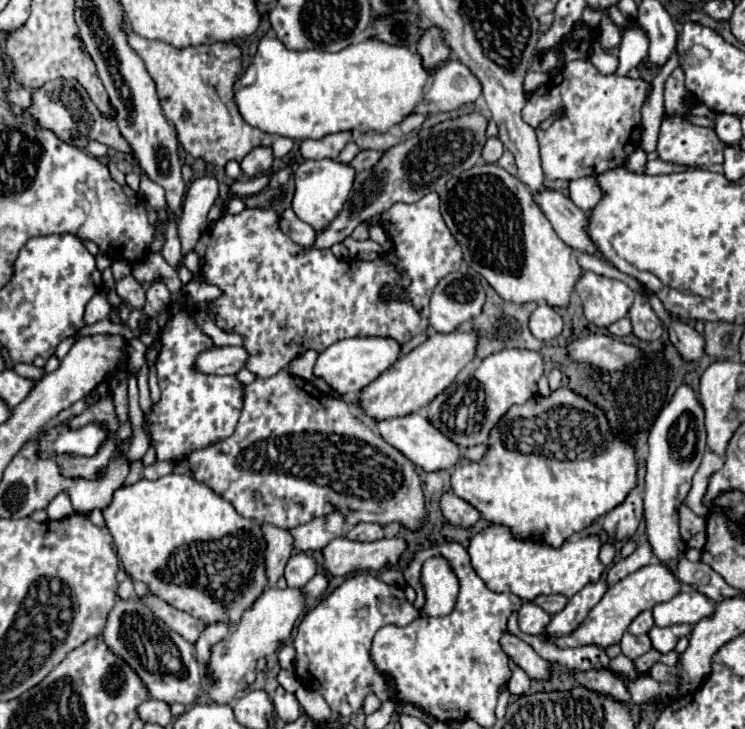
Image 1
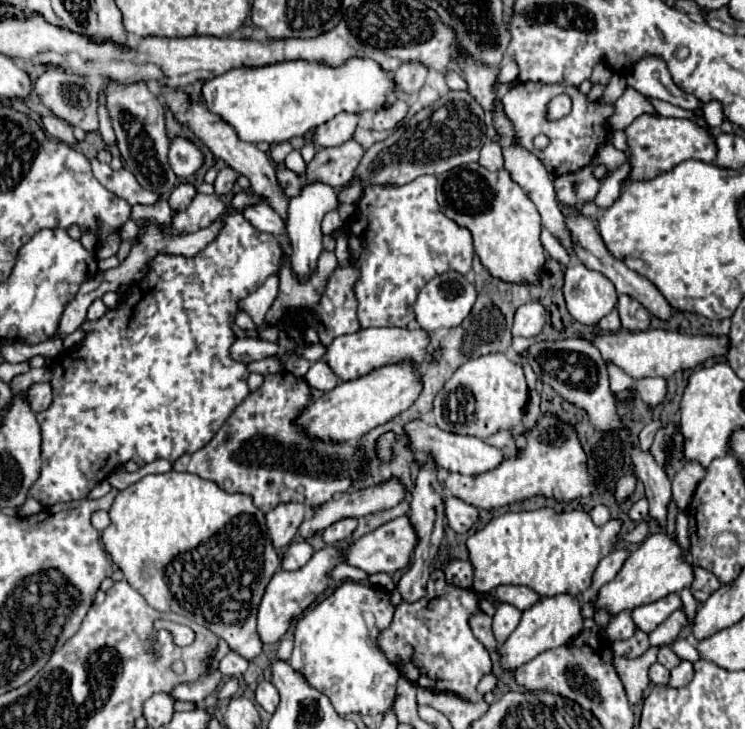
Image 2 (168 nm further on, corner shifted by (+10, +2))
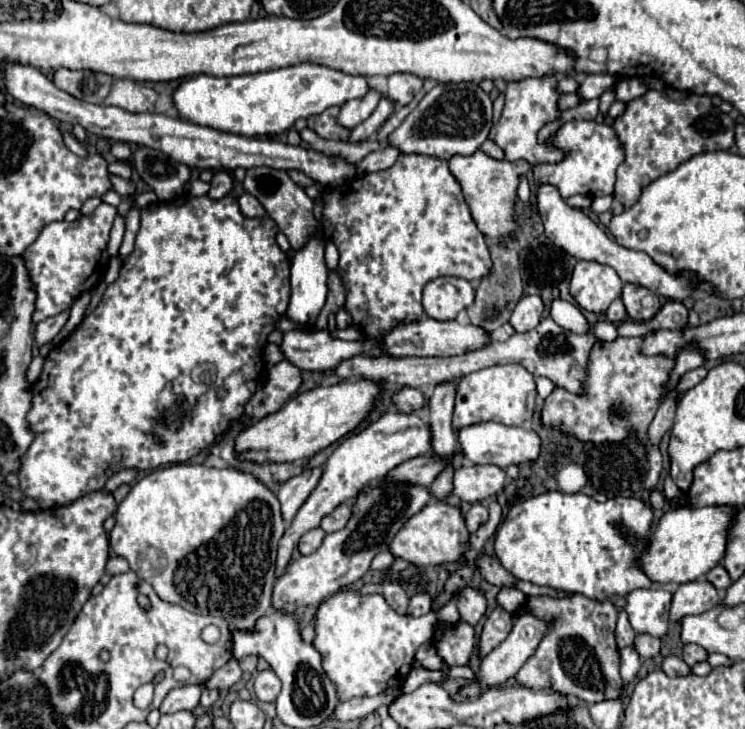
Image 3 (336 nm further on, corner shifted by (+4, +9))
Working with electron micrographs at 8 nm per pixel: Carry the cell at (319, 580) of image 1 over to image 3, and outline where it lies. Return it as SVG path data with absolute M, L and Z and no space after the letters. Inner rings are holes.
M382 552L382 554L378 554L376 558L374 558L374 570L386 570L386 568L390 568L392 564L394 564L394 554L392 552Z

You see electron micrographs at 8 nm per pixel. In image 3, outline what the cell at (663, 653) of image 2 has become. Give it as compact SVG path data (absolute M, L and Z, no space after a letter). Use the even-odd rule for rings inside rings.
M686 644L684 646L684 652L682 652L682 660L688 664L688 666L694 666L698 662L704 662L708 660L708 652L696 644Z

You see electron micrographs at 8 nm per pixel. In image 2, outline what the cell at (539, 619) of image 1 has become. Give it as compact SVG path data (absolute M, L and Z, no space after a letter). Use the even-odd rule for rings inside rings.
M500 603L496 607L496 615L494 615L494 637L498 643L504 643L510 633L518 627L522 617L522 611L518 611L514 605L508 603Z

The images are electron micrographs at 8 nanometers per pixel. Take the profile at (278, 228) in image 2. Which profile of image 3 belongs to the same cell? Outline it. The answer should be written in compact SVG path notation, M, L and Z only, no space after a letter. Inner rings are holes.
M242 194L240 198L238 198L238 204L240 204L240 212L244 214L244 216L264 216L266 214L266 210L262 208L262 204L252 196L252 194Z

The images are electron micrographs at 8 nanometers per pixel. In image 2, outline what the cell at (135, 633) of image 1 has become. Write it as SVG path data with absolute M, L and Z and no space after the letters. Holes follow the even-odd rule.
M216 671L212 675L198 679L198 681L192 681L186 685L176 685L170 691L170 697L176 701L192 701L192 703L200 705L206 699L206 695L210 695L218 687L220 679L222 679L222 675L220 675L220 671Z

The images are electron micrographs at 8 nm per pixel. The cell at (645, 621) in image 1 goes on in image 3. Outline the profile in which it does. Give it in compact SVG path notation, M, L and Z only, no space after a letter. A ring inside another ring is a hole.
M620 610L620 616L618 616L618 624L616 624L616 646L618 650L626 648L626 646L632 646L634 644L634 632L632 632L632 626L628 624L628 614L624 610Z

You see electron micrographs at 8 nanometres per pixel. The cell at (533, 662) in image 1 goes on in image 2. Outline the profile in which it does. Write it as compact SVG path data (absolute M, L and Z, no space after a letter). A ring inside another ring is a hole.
M478 613L478 615L474 615L474 619L470 619L470 627L472 627L476 639L482 641L482 645L488 651L500 649L498 641L494 639L494 633L492 633L492 617L488 617L486 613Z

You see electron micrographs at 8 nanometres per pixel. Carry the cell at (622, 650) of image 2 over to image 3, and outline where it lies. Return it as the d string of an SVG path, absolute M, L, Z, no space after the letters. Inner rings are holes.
M640 634L634 640L634 648L638 650L638 654L642 658L654 658L660 654L660 640L654 636L648 636L648 634Z

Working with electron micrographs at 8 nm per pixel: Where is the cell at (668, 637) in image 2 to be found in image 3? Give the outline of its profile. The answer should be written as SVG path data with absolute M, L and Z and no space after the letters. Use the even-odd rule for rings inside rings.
M694 580L680 584L672 596L670 618L678 622L688 614L702 614L712 610L720 602L716 588L708 580Z

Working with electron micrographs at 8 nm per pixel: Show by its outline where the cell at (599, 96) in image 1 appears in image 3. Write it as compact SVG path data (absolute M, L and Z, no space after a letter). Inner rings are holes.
M546 76L544 80L520 80L520 82L510 82L504 90L504 110L500 122L490 130L490 138L504 150L508 162L516 162L520 158L528 160L532 166L538 162L556 162L562 160L562 152L552 146L552 140L546 144L536 142L538 128L544 124L556 120L560 116L560 110L556 106L558 102L558 92L556 92L556 78Z

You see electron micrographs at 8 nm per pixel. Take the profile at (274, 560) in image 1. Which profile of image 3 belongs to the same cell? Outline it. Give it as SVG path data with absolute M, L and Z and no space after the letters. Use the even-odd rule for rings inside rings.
M304 468L298 476L292 476L286 480L278 490L278 500L282 504L282 516L284 522L290 524L292 516L298 512L298 508L304 504L304 500L310 496L310 492L316 488L318 480L322 476L322 468Z

